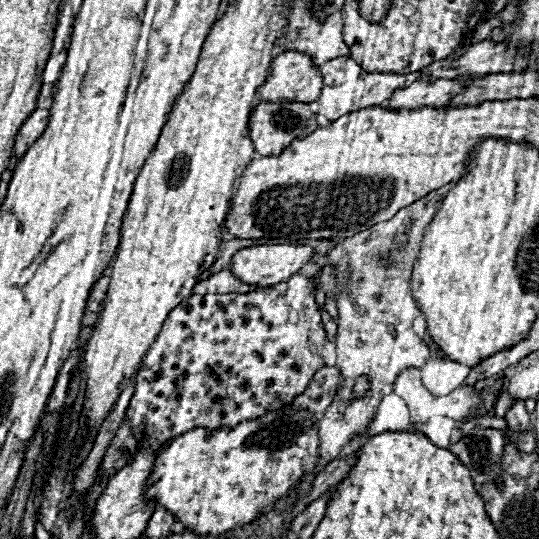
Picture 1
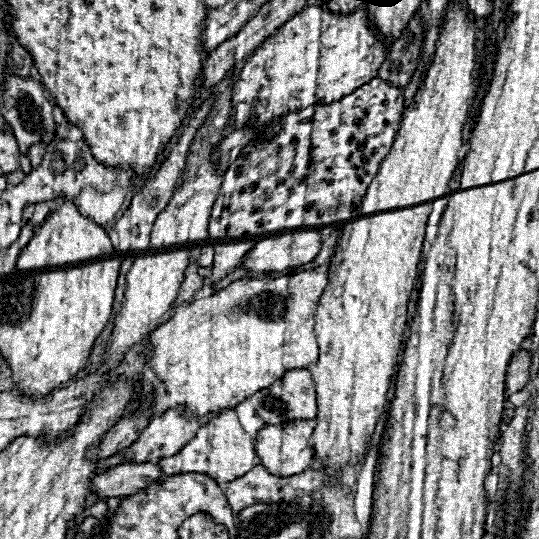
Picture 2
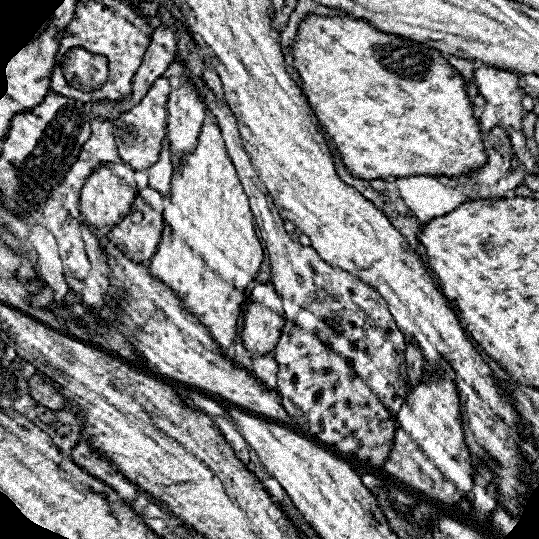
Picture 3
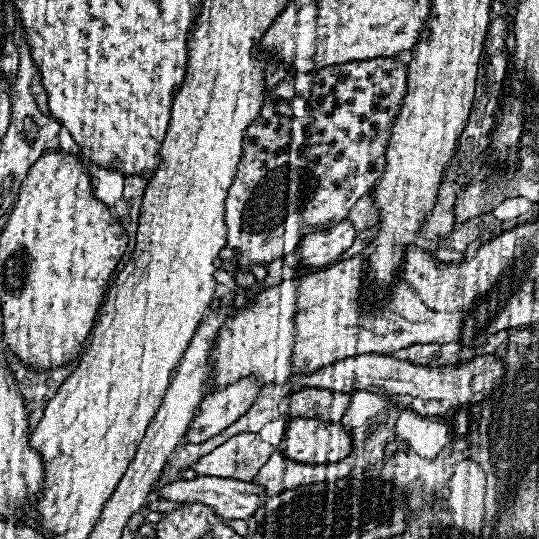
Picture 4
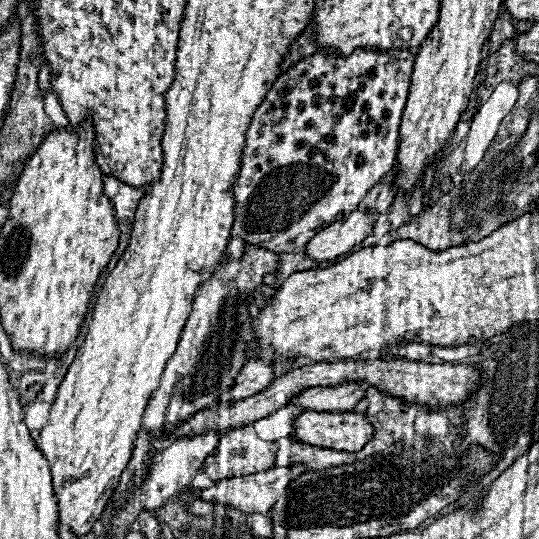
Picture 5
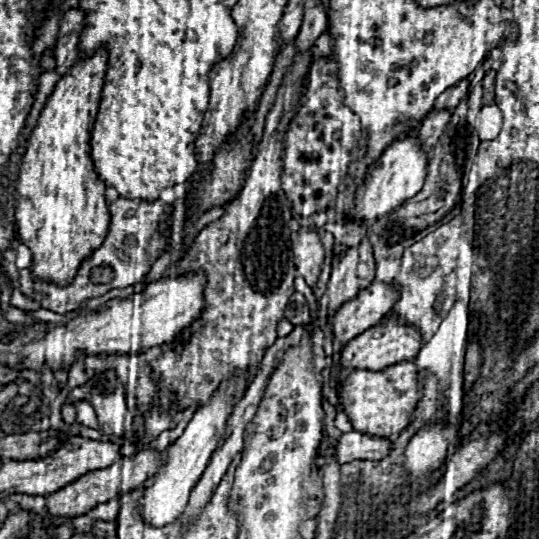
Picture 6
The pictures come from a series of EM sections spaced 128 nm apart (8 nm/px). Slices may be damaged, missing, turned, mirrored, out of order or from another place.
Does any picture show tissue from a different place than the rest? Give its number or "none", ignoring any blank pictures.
none

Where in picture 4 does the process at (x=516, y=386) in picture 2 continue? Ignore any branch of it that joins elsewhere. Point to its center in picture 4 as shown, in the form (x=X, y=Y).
(x=427, y=391)

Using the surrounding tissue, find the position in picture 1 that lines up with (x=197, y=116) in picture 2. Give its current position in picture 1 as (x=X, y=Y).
(x=324, y=452)

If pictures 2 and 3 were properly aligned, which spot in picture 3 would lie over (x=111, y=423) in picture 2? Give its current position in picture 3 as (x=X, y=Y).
(x=221, y=48)

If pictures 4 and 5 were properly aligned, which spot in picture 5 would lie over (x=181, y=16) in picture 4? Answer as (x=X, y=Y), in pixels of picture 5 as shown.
(x=178, y=16)

